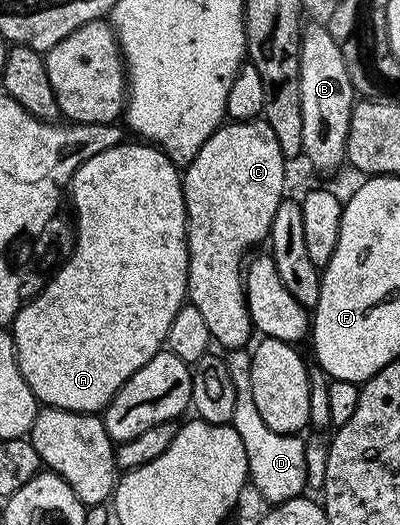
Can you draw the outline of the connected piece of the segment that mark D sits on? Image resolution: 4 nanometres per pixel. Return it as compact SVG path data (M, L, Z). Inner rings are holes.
M245 348L232 349L225 354L224 358L234 382L235 391L234 415L230 424L242 439L242 445L246 450L251 486L255 486L261 497L270 505L288 502L292 498L301 496L307 488L305 440L297 434L271 431L270 427L263 422L262 415L255 406L253 383L250 379L251 352Z

